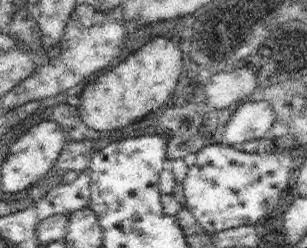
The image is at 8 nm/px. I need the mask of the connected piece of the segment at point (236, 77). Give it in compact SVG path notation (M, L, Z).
M248 68L234 72L220 72L204 85L206 102L210 108L227 108L232 103L246 99L256 88L256 74Z

